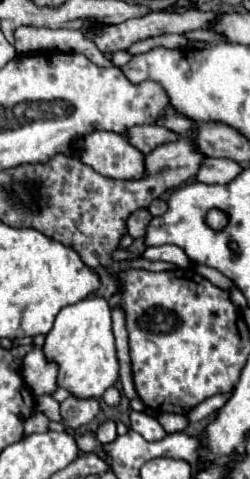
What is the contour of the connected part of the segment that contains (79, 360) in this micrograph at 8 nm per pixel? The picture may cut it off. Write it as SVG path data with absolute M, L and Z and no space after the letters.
M93 295L63 307L55 317L53 329L47 333L41 349L47 361L57 363L57 385L67 389L77 399L99 399L119 379L119 361L111 331L111 309L103 297Z

